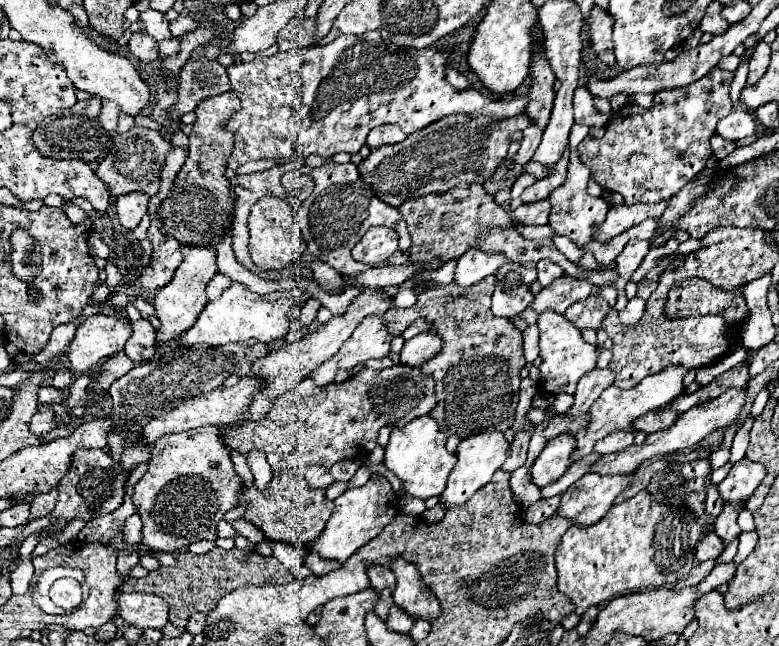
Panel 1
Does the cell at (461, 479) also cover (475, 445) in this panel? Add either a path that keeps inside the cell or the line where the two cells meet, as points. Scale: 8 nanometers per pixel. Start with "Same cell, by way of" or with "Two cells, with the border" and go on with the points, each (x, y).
Same cell, by way of (474, 461)

